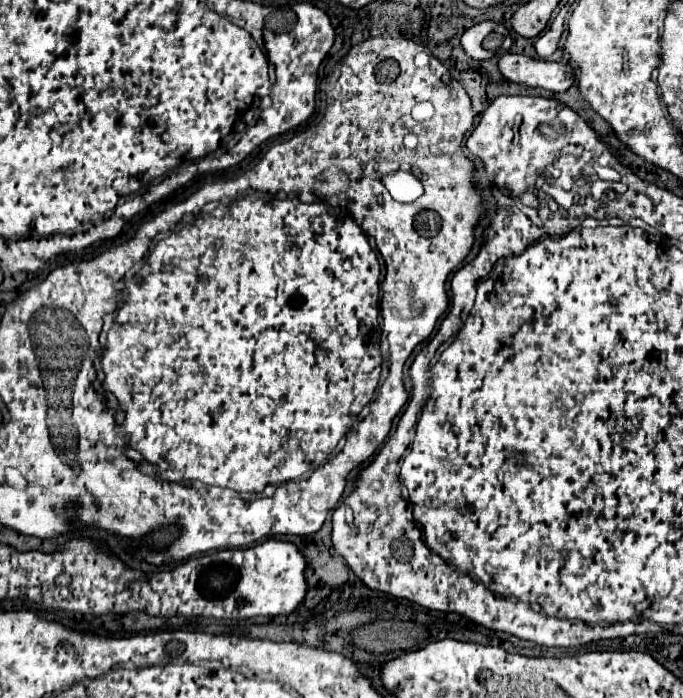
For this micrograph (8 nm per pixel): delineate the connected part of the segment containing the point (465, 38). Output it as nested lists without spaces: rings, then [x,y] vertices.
[[[482,21],[482,23],[474,25],[474,27],[470,27],[470,29],[462,35],[462,47],[464,47],[464,51],[466,51],[472,59],[490,59],[494,53],[492,53],[492,51],[486,51],[482,43],[484,43],[484,39],[486,39],[490,33],[502,33],[502,31],[504,31],[506,43],[504,43],[504,47],[500,47],[500,53],[504,53],[504,51],[510,49],[512,39],[510,39],[510,35],[506,35],[508,29],[506,29],[502,23],[496,23],[496,21]]]

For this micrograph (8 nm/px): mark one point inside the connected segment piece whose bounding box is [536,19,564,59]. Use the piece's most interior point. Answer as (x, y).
(547, 43)

